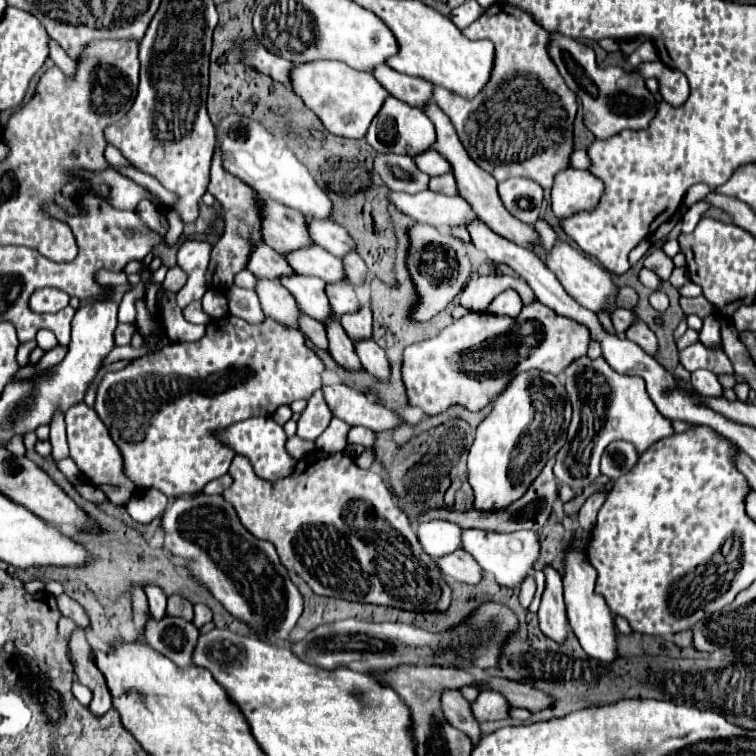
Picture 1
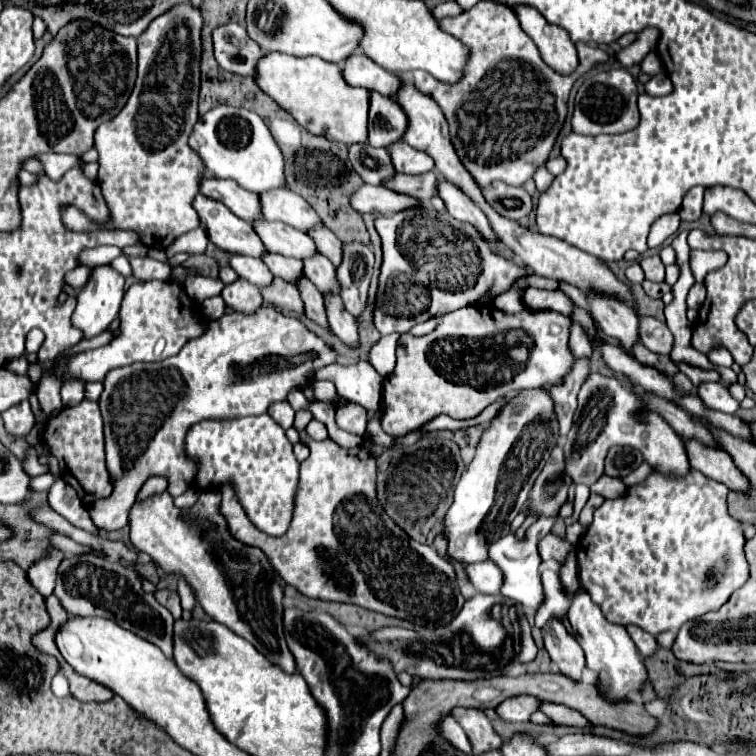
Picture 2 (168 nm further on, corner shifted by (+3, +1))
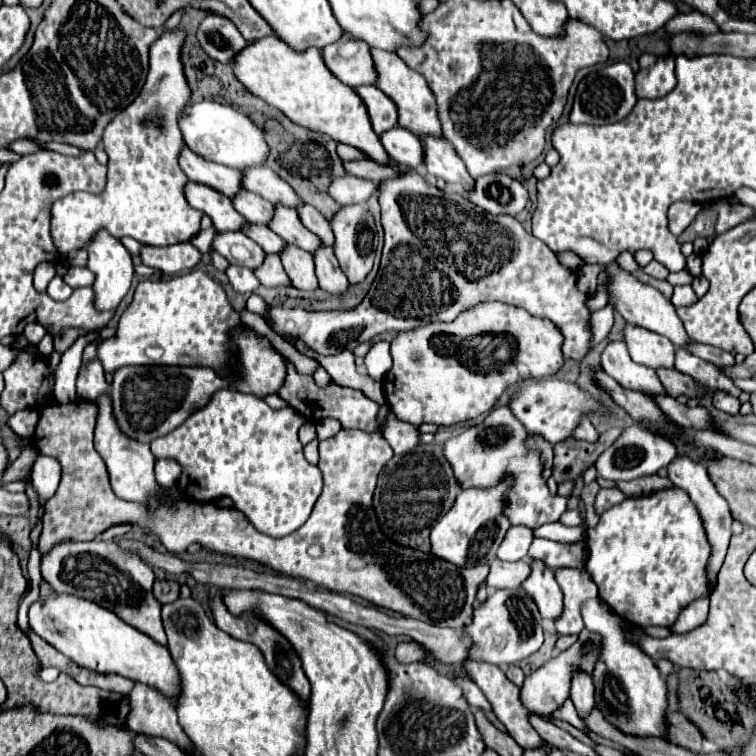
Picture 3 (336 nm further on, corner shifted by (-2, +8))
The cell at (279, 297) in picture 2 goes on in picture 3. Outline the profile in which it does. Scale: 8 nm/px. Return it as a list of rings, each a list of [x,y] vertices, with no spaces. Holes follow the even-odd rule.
[[[266,253],[264,257],[264,263],[260,267],[254,269],[254,273],[258,275],[260,283],[266,285],[266,287],[276,287],[276,285],[290,285],[290,279],[280,263],[280,257],[278,255],[272,255],[272,253]]]

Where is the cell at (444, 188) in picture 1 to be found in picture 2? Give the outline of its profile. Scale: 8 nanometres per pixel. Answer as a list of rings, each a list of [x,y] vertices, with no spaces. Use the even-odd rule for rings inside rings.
[[[433,170],[425,172],[425,174],[419,174],[419,176],[397,174],[395,182],[387,182],[387,188],[427,202],[437,194],[437,174]]]

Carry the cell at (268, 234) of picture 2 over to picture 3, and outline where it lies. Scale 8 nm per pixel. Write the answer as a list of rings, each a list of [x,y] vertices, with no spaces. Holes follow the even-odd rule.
[[[240,189],[234,197],[232,197],[232,205],[236,207],[236,211],[250,223],[260,223],[266,225],[268,219],[272,217],[272,203],[268,203],[266,199],[262,199],[256,193],[250,193],[246,189]]]

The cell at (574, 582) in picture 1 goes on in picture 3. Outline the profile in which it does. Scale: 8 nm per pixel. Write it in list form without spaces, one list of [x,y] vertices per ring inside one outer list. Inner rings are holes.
[[[590,599],[584,603],[584,625],[590,631],[596,631],[604,637],[600,663],[596,663],[596,707],[602,711],[604,719],[614,725],[624,735],[634,737],[666,737],[668,721],[666,721],[666,681],[660,675],[656,663],[644,655],[636,645],[626,641],[626,635],[620,627],[620,617],[602,601]]]

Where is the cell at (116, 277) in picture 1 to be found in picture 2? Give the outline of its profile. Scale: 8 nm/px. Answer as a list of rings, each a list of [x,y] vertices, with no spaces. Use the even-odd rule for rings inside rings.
[[[77,266],[71,274],[67,274],[67,284],[71,288],[83,288],[89,282],[91,268],[89,266]]]

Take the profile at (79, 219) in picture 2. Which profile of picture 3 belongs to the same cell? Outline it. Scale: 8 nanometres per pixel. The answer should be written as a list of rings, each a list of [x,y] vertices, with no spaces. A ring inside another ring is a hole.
[[[178,29],[160,35],[160,39],[150,49],[150,73],[146,85],[142,87],[134,103],[128,105],[124,111],[120,111],[120,115],[116,115],[116,121],[112,121],[106,127],[102,143],[104,143],[104,151],[108,153],[108,181],[104,191],[94,197],[88,197],[88,193],[70,193],[52,203],[50,233],[56,251],[64,259],[70,255],[70,251],[78,251],[86,247],[92,235],[104,227],[114,237],[132,237],[142,245],[152,245],[152,247],[168,247],[168,245],[184,243],[200,233],[202,211],[188,207],[188,201],[184,199],[182,193],[184,183],[188,183],[188,177],[184,175],[184,171],[180,171],[178,165],[178,155],[184,147],[184,139],[178,127],[178,117],[190,99],[184,71],[180,67],[180,43],[184,43],[184,33]]]

